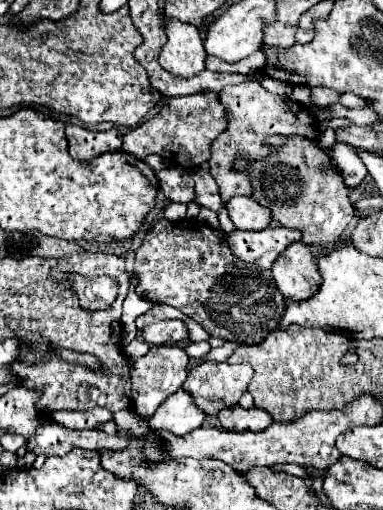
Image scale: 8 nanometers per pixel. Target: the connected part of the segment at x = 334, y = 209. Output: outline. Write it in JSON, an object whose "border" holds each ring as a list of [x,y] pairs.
{"border":[[[273,135],[273,137],[265,139],[265,145],[271,147],[271,153],[259,161],[249,163],[247,159],[241,159],[241,157],[235,159],[237,171],[249,171],[249,181],[253,187],[251,197],[257,203],[261,203],[263,207],[269,207],[273,221],[277,221],[281,227],[301,231],[301,235],[303,235],[301,241],[305,245],[335,243],[347,231],[347,225],[353,219],[355,209],[349,201],[349,187],[345,187],[341,175],[337,171],[321,171],[321,167],[325,167],[325,163],[329,163],[329,155],[325,155],[315,143],[309,143],[309,139],[305,139],[305,137]]]}

